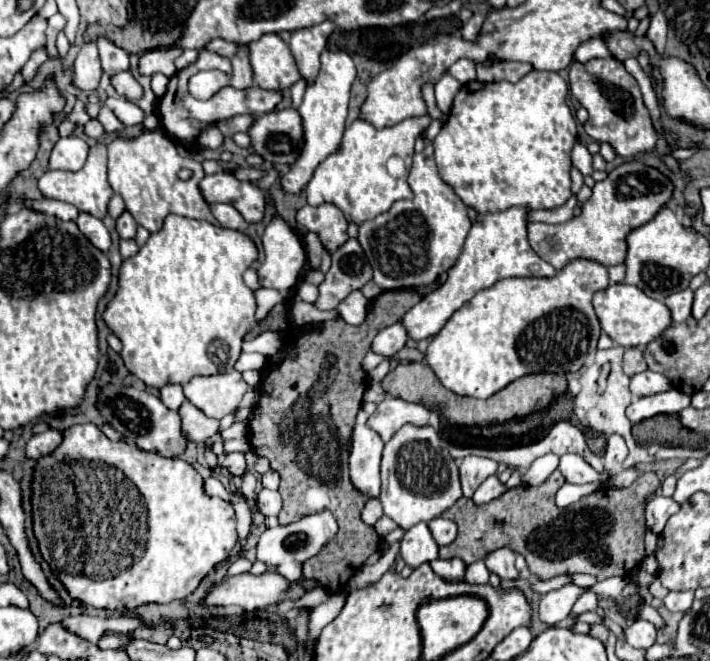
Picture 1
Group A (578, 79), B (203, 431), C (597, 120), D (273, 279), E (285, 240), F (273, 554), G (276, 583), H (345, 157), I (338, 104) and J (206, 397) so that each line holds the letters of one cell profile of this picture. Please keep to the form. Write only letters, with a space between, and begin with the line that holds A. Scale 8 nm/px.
A C
B
D E
F
G
H
I
J

